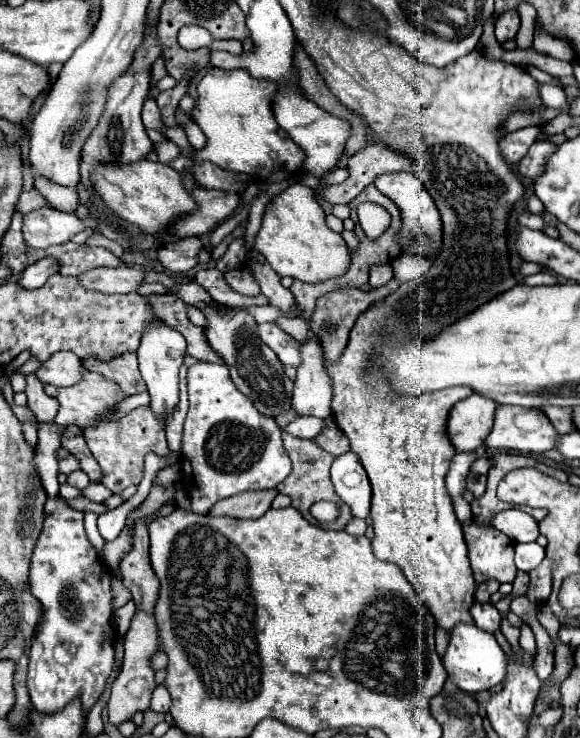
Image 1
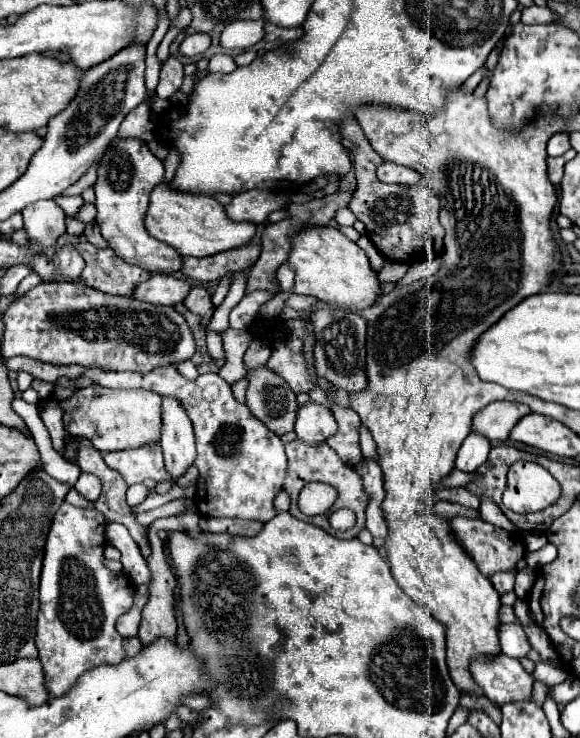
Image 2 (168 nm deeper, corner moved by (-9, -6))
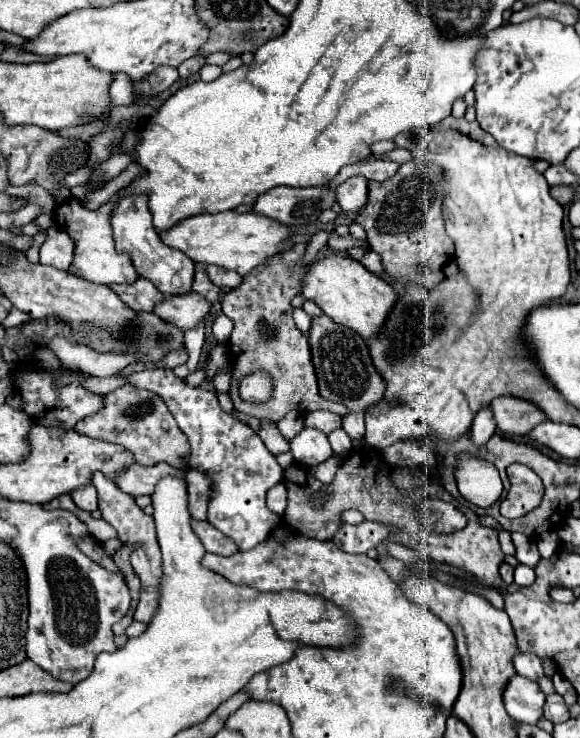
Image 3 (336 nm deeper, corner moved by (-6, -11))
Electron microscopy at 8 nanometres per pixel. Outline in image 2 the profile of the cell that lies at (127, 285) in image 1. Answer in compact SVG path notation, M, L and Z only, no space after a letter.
M153 273L147 281L133 289L133 299L147 301L153 305L173 305L181 303L189 293L191 285L185 279L177 279L165 273Z

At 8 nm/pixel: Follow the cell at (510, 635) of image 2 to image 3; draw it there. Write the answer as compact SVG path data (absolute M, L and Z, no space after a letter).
M520 652L516 658L514 658L514 666L516 666L516 672L524 678L530 678L530 680L538 680L544 676L544 668L542 668L542 660L536 658L536 656L528 656L524 652Z

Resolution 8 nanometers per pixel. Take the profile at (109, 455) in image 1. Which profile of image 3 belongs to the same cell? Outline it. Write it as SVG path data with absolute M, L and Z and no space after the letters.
M134 464L134 468L128 468L126 472L122 472L122 476L118 476L116 486L134 498L142 494L152 496L158 480L164 476L178 476L178 468L172 468L168 464L156 464L150 468L142 468L140 464Z

